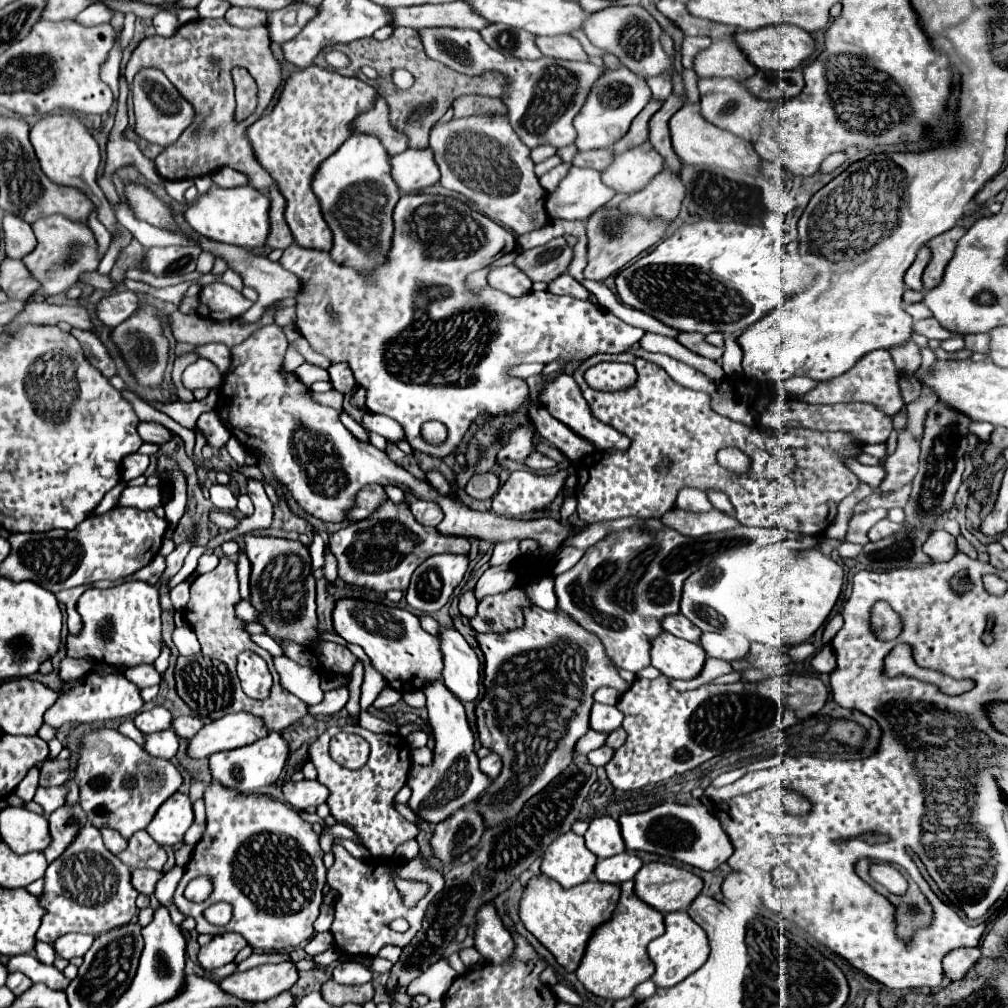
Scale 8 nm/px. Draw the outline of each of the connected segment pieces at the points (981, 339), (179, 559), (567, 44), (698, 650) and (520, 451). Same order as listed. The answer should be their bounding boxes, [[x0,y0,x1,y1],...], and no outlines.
[[965,333,989,357],[155,541,191,587],[537,35,589,61],[651,633,707,679],[497,427,533,465]]

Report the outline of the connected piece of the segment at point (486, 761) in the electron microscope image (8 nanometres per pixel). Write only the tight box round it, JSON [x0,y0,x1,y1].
[481,753,503,779]

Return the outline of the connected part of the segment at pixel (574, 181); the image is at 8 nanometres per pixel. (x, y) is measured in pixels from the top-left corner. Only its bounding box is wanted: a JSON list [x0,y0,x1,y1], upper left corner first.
[547,167,615,221]

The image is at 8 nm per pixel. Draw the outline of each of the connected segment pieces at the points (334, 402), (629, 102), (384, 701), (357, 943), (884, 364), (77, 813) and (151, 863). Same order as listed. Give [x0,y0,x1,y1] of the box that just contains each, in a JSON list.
[[309,389,343,411],[573,69,651,151],[375,685,401,707],[327,845,445,957],[783,351,905,417],[43,805,87,861],[119,831,167,871]]

